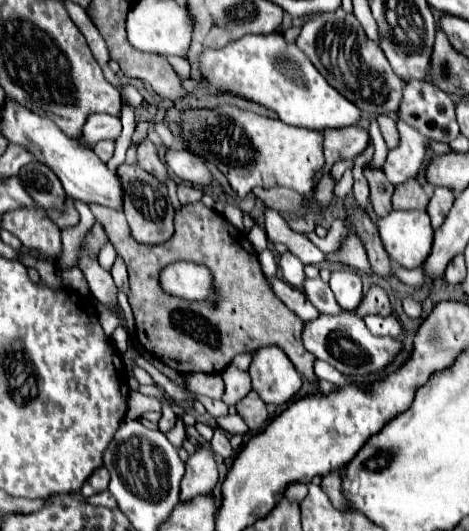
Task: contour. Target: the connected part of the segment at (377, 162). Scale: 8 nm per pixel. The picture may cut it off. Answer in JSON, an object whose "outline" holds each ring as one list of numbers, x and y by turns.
{"outline":[[376,119,371,121,368,131,374,145,374,155,373,159,370,161,370,166,379,169,383,166,389,150,381,135]]}

